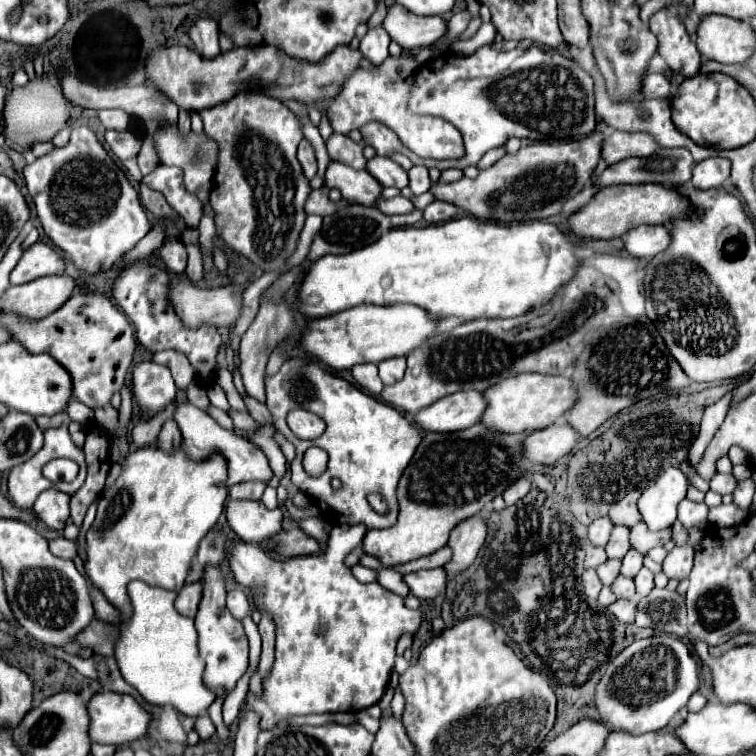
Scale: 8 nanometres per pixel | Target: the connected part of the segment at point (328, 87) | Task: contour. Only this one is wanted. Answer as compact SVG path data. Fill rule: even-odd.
M273 45L257 47L233 47L225 53L219 53L213 59L201 57L197 51L187 47L163 47L155 49L147 57L147 81L155 83L157 89L167 93L179 107L201 111L205 107L215 107L229 101L235 93L257 91L279 101L303 101L315 103L319 99L329 101L339 95L343 81L351 77L351 71L359 67L361 51L349 45L339 45L335 53L329 53L319 63L309 63L297 57L289 57Z

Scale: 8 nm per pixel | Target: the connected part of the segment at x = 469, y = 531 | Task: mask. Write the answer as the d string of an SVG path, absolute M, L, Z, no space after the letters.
M479 514L460 522L453 528L447 543L453 551L453 557L449 565L443 567L449 579L457 577L459 573L471 567L481 545L485 543L485 535L487 535L487 524Z

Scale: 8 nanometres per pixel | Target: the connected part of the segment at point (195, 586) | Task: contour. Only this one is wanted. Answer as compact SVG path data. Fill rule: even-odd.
M187 583L175 599L175 609L185 617L195 617L197 605L201 601L201 583Z

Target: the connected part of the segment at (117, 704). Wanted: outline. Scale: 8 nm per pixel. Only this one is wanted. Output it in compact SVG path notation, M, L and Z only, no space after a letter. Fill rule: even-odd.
M99 693L89 701L89 713L91 713L91 725L89 725L89 735L93 743L109 743L109 745L127 745L135 739L141 739L149 731L151 723L151 713L145 711L131 695L121 695L121 693Z

